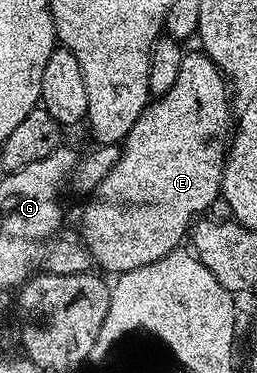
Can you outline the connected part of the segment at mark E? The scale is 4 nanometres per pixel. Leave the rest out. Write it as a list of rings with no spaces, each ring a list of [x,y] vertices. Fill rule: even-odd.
[[[194,49],[184,53],[181,72],[177,72],[173,88],[148,101],[141,116],[137,116],[137,124],[133,124],[121,143],[116,166],[86,199],[81,237],[91,254],[92,263],[100,266],[100,271],[108,270],[111,276],[153,264],[153,260],[161,260],[161,256],[180,249],[182,242],[179,241],[188,237],[196,219],[206,215],[221,196],[223,169],[233,134],[231,92],[217,64],[213,64],[202,49]]]

